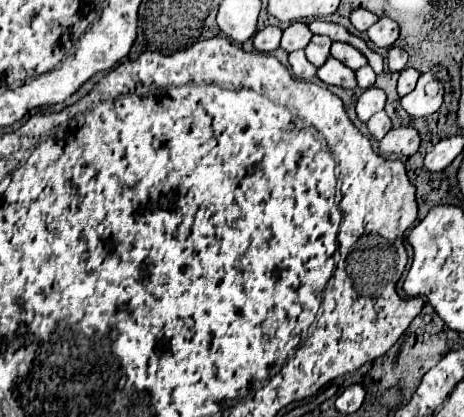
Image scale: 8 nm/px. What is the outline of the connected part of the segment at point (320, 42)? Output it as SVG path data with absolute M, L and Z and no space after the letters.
M314 36L310 40L310 44L306 46L306 58L316 68L320 68L324 64L324 60L330 58L330 46L332 46L332 40L328 40L326 36Z

